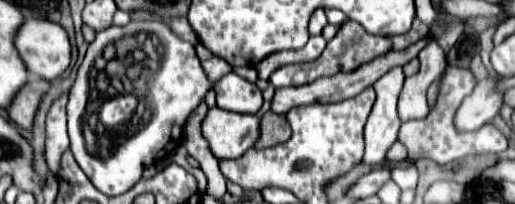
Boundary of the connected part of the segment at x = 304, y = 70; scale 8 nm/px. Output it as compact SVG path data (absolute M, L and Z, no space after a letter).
M346 21L340 25L338 35L326 45L324 53L308 63L300 63L300 65L284 65L280 69L276 69L270 77L274 87L298 87L298 85L308 85L314 83L320 77L330 77L336 73L350 73L356 71L358 67L362 67L364 63L370 63L372 59L386 55L388 51L392 51L392 41L390 37L384 35L370 35L366 33L366 29L362 29L362 25L354 23L354 21Z

